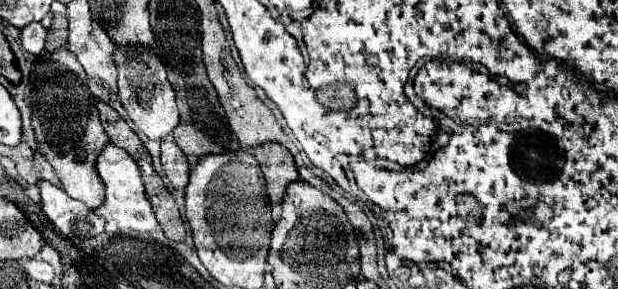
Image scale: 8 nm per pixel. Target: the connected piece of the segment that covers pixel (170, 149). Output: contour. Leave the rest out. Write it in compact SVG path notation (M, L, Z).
M171 139L161 141L161 165L163 165L167 179L171 181L171 185L175 189L181 191L181 189L187 187L189 163L187 163L183 151Z

